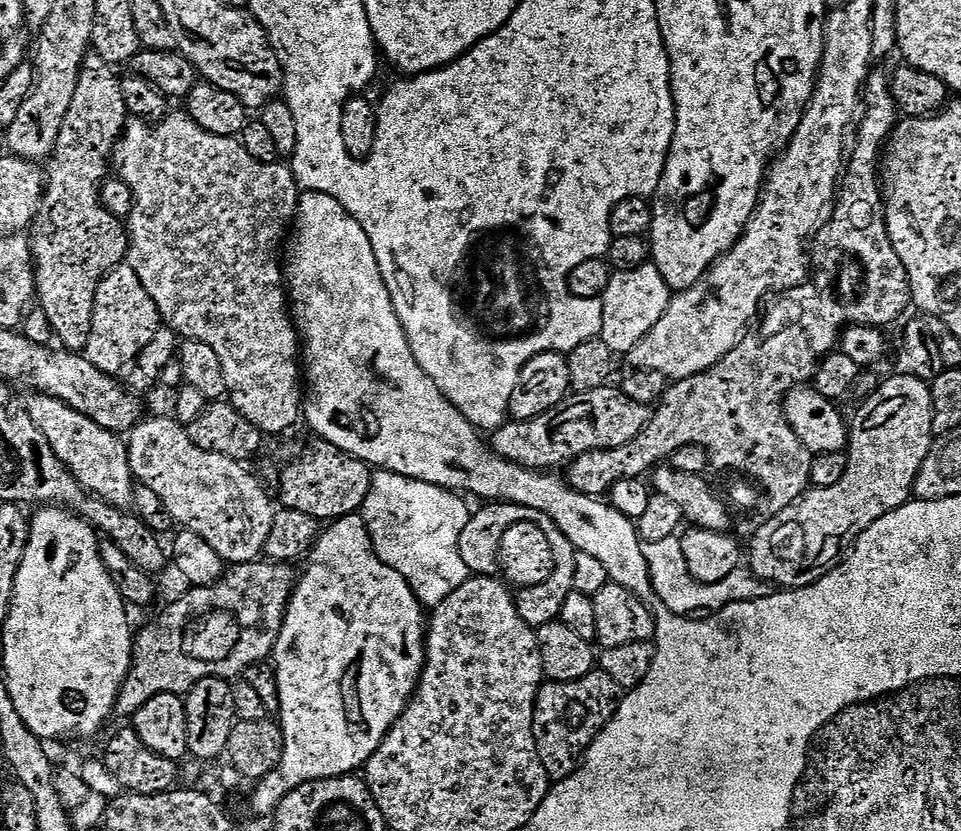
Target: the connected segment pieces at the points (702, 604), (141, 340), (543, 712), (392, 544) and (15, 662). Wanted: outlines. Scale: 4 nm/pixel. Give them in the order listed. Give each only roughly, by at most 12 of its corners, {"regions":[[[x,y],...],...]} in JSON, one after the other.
{"regions":[[[679,535],[644,544],[659,603],[680,616],[766,598],[741,566],[722,582],[690,574]],[[135,267],[96,291],[86,349],[98,370],[131,369],[161,328]],[[599,670],[540,685],[532,729],[553,781],[576,771],[621,690]],[[380,470],[372,547],[425,609],[470,579],[453,489]],[[31,517],[4,633],[45,742],[96,736],[134,627],[87,519]]]}

